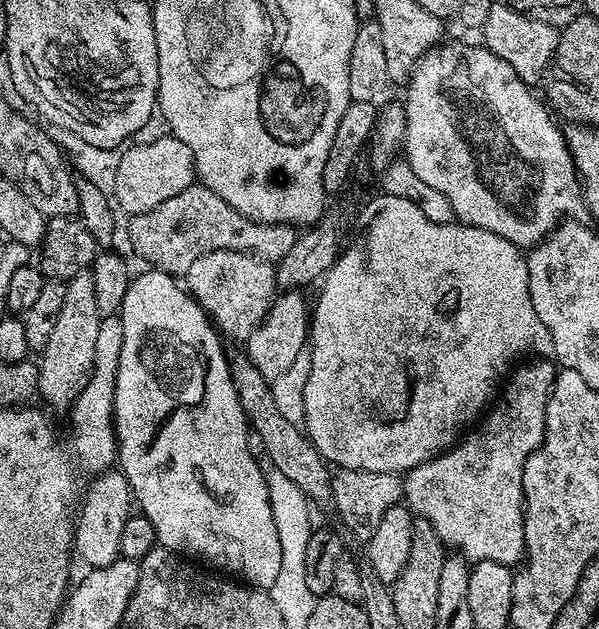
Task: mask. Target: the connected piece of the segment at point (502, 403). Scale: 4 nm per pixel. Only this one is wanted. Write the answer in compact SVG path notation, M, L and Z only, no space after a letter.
M527 360L519 365L510 371L506 379L507 387L505 382L502 387L503 395L502 390L498 395L499 403L497 398L482 421L466 435L467 443L465 438L462 443L463 459L460 462L422 462L417 468L406 471L403 478L403 496L412 515L429 520L444 547L462 554L471 564L493 560L497 564L514 567L525 558L523 466L547 435L545 414L553 392L557 366L551 360Z

